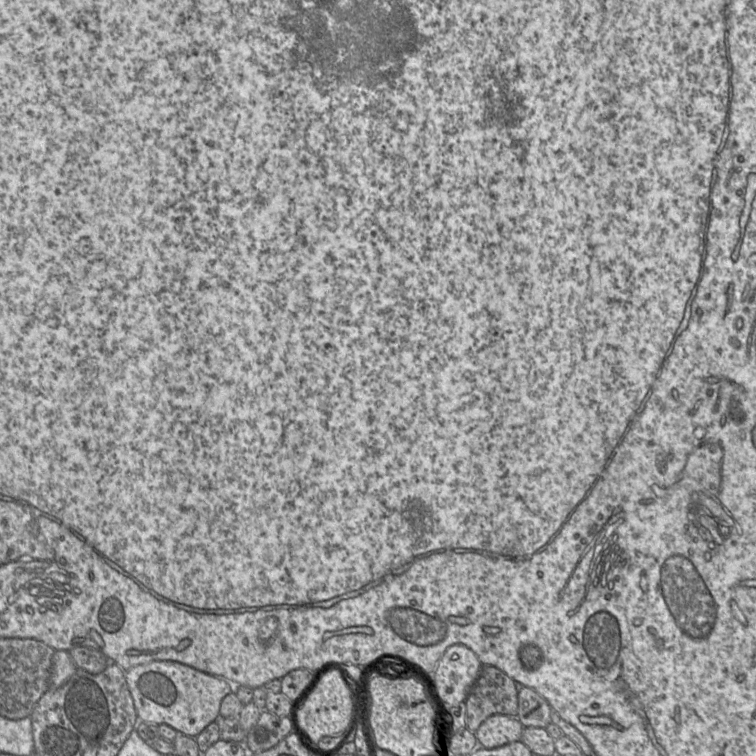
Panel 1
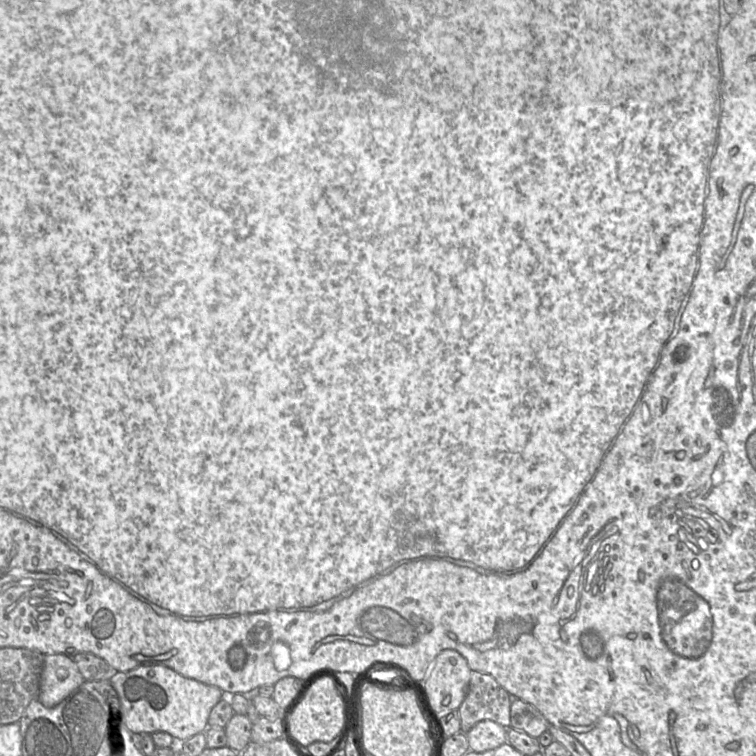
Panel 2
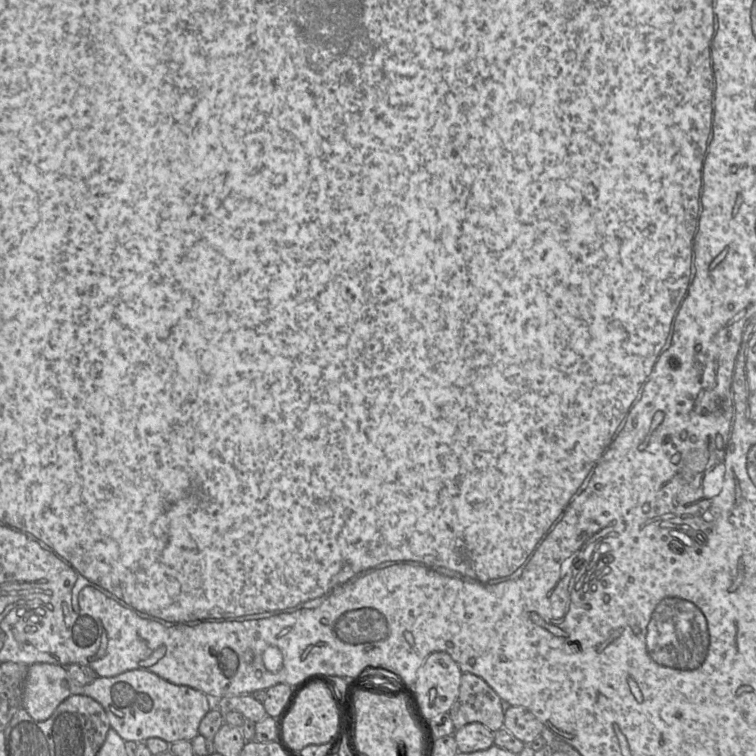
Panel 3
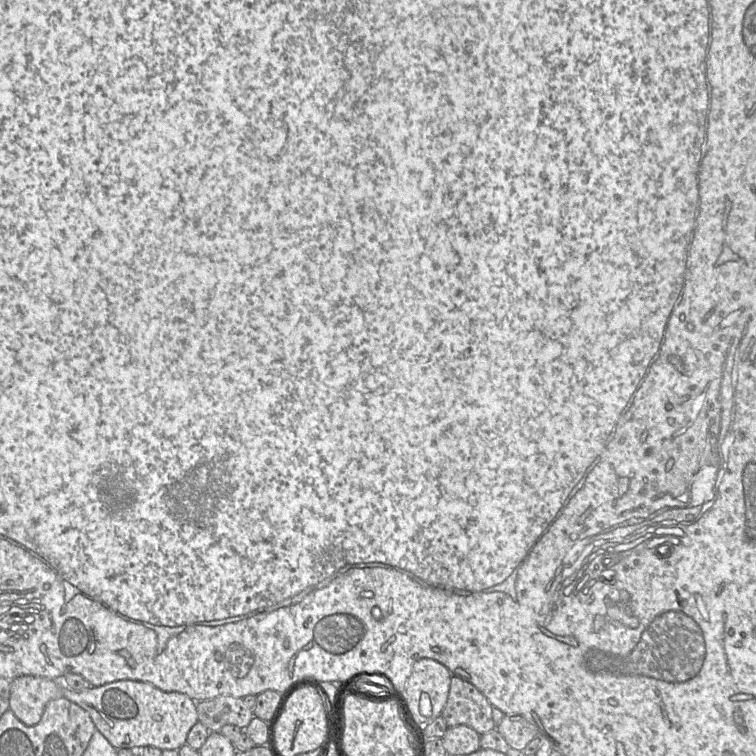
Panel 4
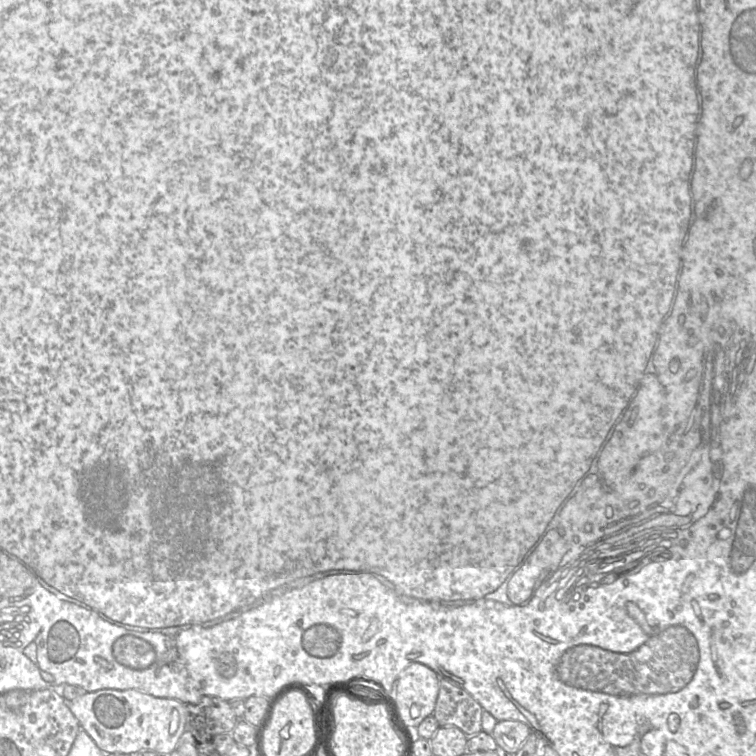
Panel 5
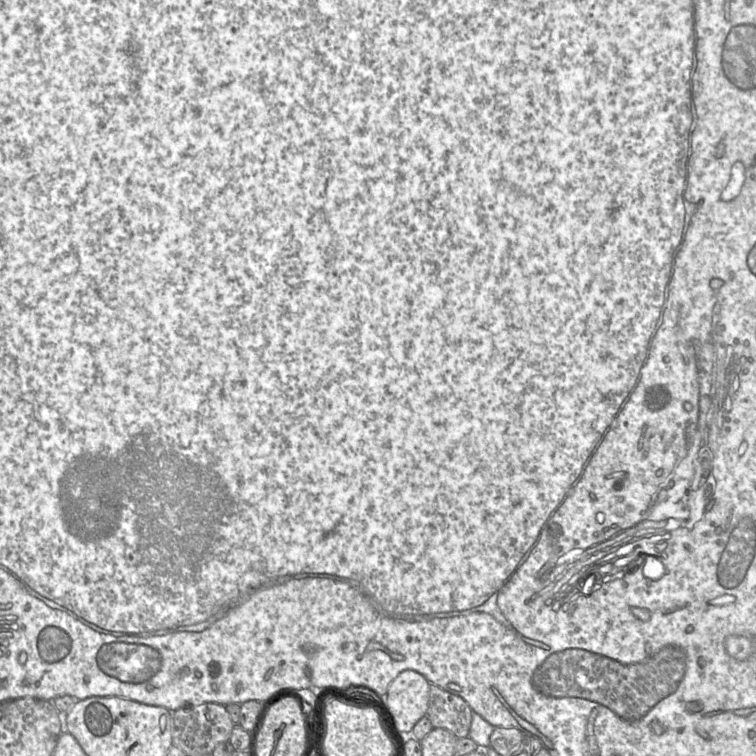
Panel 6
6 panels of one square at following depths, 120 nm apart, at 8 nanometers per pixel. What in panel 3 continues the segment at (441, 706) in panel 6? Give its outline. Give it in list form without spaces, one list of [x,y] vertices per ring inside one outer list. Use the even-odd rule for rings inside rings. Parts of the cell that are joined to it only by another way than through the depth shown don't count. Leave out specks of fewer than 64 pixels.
[[[464,672],[459,694],[449,710],[455,730],[468,723],[480,722],[492,732],[504,728],[506,704],[481,677]]]

